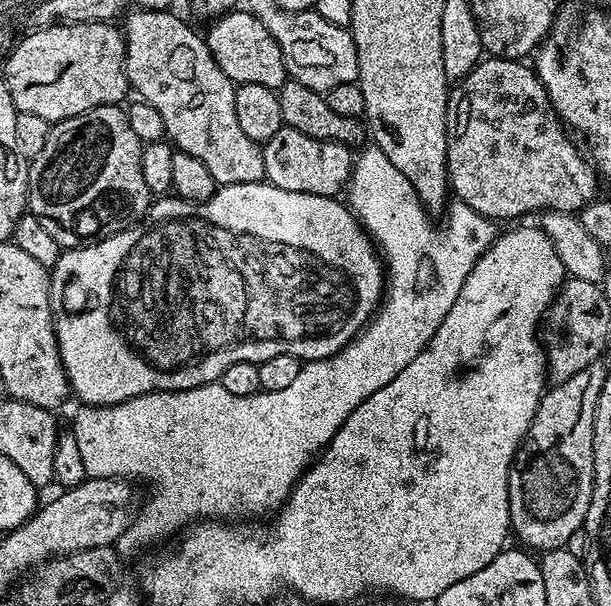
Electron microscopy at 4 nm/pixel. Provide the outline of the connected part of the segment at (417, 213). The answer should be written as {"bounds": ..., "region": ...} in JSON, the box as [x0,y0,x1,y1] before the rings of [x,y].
{"bounds":[71,143,495,549],"region":[[[372,143],[366,145],[366,149],[361,154],[359,152],[356,154],[353,163],[353,171],[347,186],[347,194],[349,193],[347,204],[357,216],[358,221],[361,222],[366,233],[373,238],[383,258],[387,280],[385,292],[375,316],[353,340],[348,341],[335,355],[324,357],[318,361],[304,362],[299,376],[290,385],[283,387],[283,391],[271,391],[270,393],[262,391],[255,395],[231,395],[231,391],[226,391],[220,383],[214,383],[191,387],[190,389],[180,389],[179,391],[144,393],[114,405],[81,405],[78,408],[78,413],[73,417],[71,436],[75,439],[75,443],[79,443],[79,455],[83,459],[86,474],[89,477],[120,477],[133,483],[146,481],[149,484],[150,501],[142,509],[140,506],[136,510],[129,530],[121,536],[120,544],[122,546],[126,545],[127,548],[133,549],[136,545],[149,545],[152,541],[159,540],[160,537],[169,537],[172,533],[174,535],[180,534],[186,527],[206,519],[249,519],[252,518],[249,517],[252,513],[257,516],[254,518],[261,519],[264,513],[276,514],[281,506],[289,500],[294,485],[300,481],[305,470],[313,464],[321,450],[328,445],[335,435],[335,431],[339,431],[339,427],[343,427],[347,415],[351,415],[351,411],[355,411],[355,407],[359,407],[359,403],[363,403],[368,397],[375,395],[375,391],[379,391],[379,387],[387,387],[387,383],[391,383],[391,379],[395,379],[395,375],[399,375],[399,371],[403,371],[403,367],[407,367],[407,363],[411,363],[411,359],[415,359],[415,355],[419,355],[419,351],[423,351],[423,347],[427,347],[431,335],[435,335],[435,331],[439,331],[439,323],[443,323],[447,311],[451,311],[455,299],[459,299],[459,291],[463,291],[463,283],[467,279],[467,275],[471,275],[477,260],[489,250],[495,236],[494,222],[490,221],[488,217],[479,215],[462,201],[454,200],[444,214],[446,217],[441,229],[436,229],[433,226],[434,218],[421,204],[415,187],[411,187],[411,183],[407,183],[407,175],[403,175],[403,171],[399,171],[399,167],[395,167],[395,163],[391,163],[391,159],[387,159],[387,155],[383,155],[379,146]]]}

